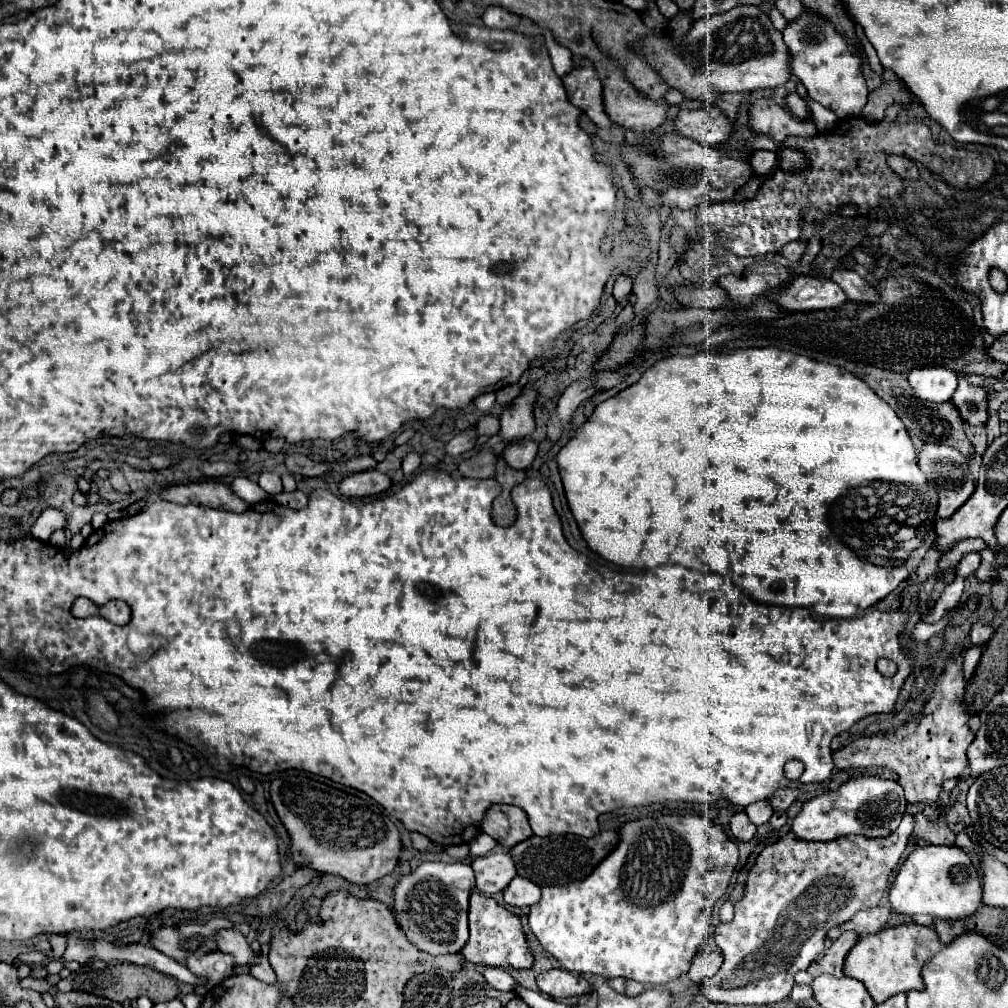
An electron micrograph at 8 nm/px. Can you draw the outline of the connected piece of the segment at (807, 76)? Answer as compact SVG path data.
M804 11L798 21L786 25L782 35L790 53L790 69L804 83L810 101L820 103L840 119L860 115L868 101L868 87L860 73L862 61L836 33L832 23L816 13Z

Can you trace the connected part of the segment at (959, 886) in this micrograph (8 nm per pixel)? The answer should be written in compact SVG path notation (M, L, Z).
M956 845L916 847L890 885L890 903L898 913L926 913L940 919L964 919L982 905L980 869Z

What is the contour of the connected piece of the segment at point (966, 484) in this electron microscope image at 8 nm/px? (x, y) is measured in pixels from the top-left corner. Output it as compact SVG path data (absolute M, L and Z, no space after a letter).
M922 445L918 451L918 467L926 475L928 485L938 493L938 517L950 517L958 507L966 503L966 499L974 493L974 477L970 473L970 459L964 457L958 449L950 445Z

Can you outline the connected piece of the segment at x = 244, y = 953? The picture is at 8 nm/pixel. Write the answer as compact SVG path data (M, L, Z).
M220 929L220 933L216 933L216 945L222 953L234 955L236 965L246 965L256 957L252 953L246 937L236 929Z

